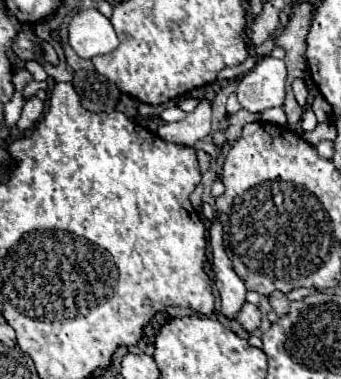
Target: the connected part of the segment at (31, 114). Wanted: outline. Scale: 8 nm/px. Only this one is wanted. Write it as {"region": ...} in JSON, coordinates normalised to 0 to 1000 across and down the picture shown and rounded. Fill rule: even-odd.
{"region":[[[70,256],[65,303],[59,303],[59,314],[53,314],[47,335],[53,335],[53,340],[65,340],[65,346],[70,346],[70,340],[82,340],[82,335],[94,335],[94,330],[117,314],[123,293],[129,293],[129,272],[123,272],[111,256]]]}

